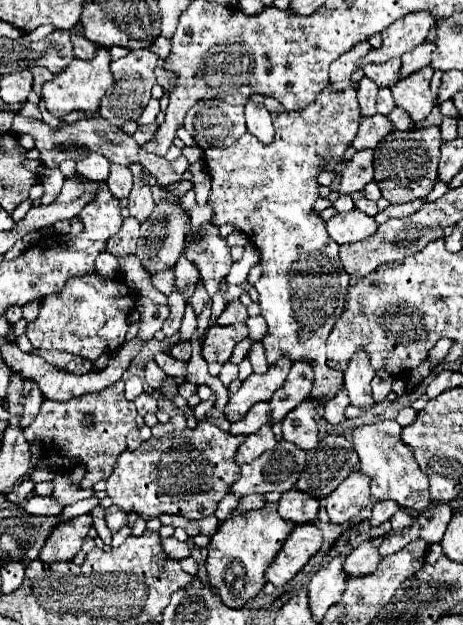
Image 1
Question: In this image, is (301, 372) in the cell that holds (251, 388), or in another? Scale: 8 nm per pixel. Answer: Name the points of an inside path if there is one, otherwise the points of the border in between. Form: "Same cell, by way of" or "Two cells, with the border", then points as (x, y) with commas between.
Two cells, with the border (268, 402), (272, 398), (272, 395), (274, 395), (274, 393), (286, 382), (286, 377), (290, 372), (293, 362)

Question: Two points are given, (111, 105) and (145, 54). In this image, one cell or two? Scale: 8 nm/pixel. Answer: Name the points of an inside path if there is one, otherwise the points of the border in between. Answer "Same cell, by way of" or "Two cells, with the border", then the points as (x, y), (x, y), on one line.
Same cell, by way of (123, 91), (131, 74), (141, 66)

